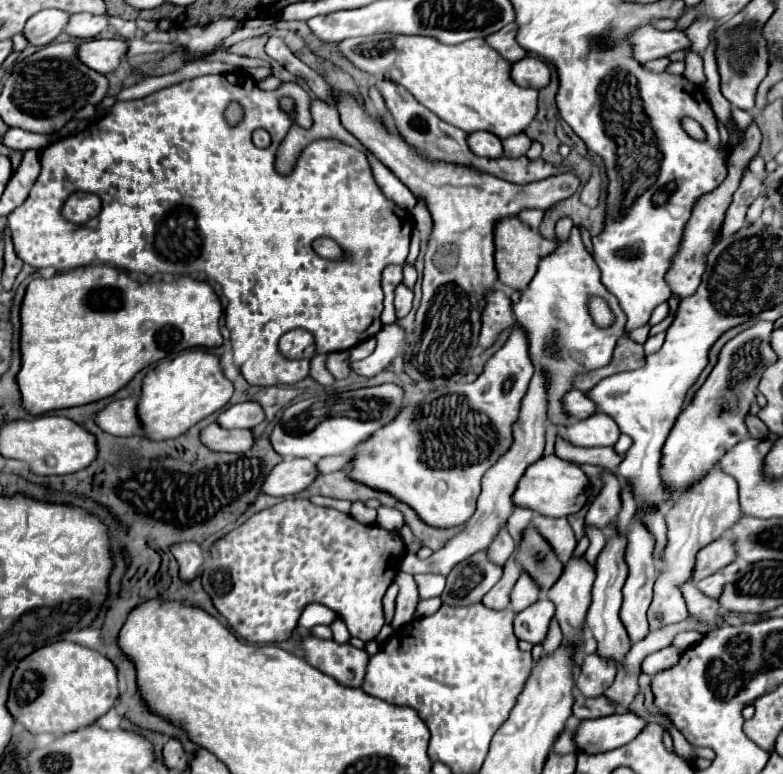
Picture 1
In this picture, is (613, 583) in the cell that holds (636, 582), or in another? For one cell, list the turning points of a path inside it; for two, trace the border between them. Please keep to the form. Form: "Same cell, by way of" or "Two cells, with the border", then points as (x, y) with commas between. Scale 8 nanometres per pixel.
Two cells, with the border (626, 535), (627, 546), (624, 558), (628, 567), (628, 575), (622, 590), (620, 618), (632, 643)

